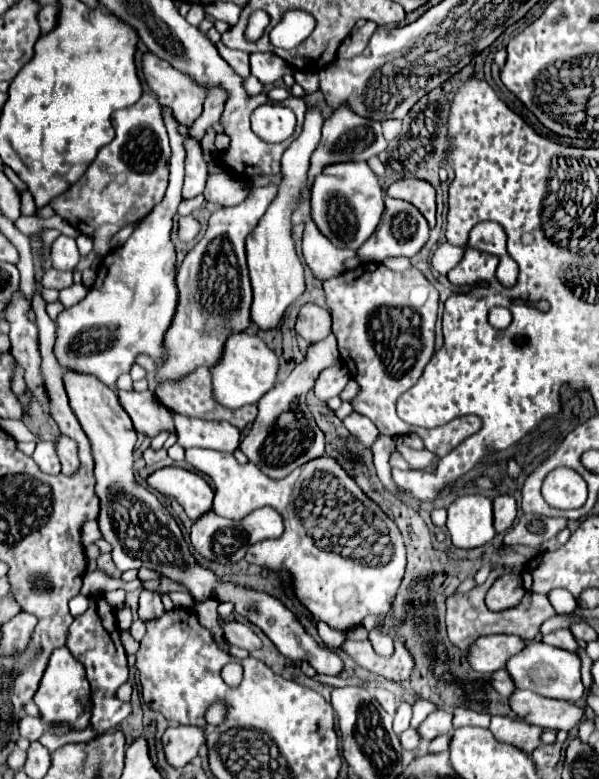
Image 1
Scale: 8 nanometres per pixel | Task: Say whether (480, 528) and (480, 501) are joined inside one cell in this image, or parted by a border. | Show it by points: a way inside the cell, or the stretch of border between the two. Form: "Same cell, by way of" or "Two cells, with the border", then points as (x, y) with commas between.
Same cell, by way of (481, 527)

